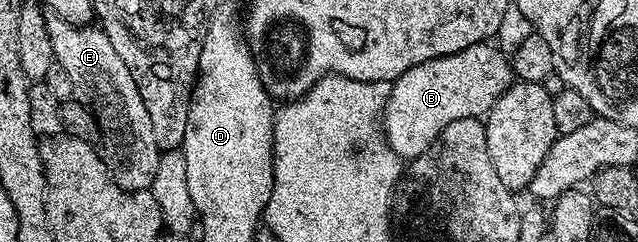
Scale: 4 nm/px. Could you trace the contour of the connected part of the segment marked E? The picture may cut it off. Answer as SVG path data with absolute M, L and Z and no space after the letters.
M52 16L48 18L48 31L54 44L55 65L66 68L70 75L72 97L86 104L98 120L98 146L108 174L123 190L149 189L158 172L162 151L154 140L150 112L146 112L146 104L142 104L142 96L138 92L138 84L134 84L134 76L130 76L130 68L126 68L122 56L114 52L114 44L110 44L99 28L71 26L69 22Z

